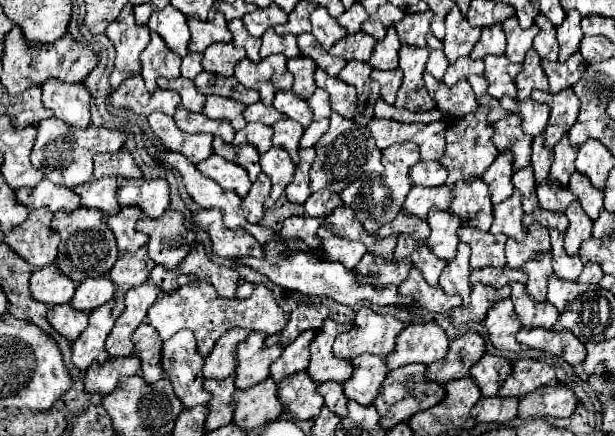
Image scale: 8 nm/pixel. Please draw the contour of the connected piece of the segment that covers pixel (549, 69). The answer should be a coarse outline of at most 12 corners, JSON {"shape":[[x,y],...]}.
{"shape":[[575,53],[565,63],[541,61],[551,93],[573,87],[587,69]]}

